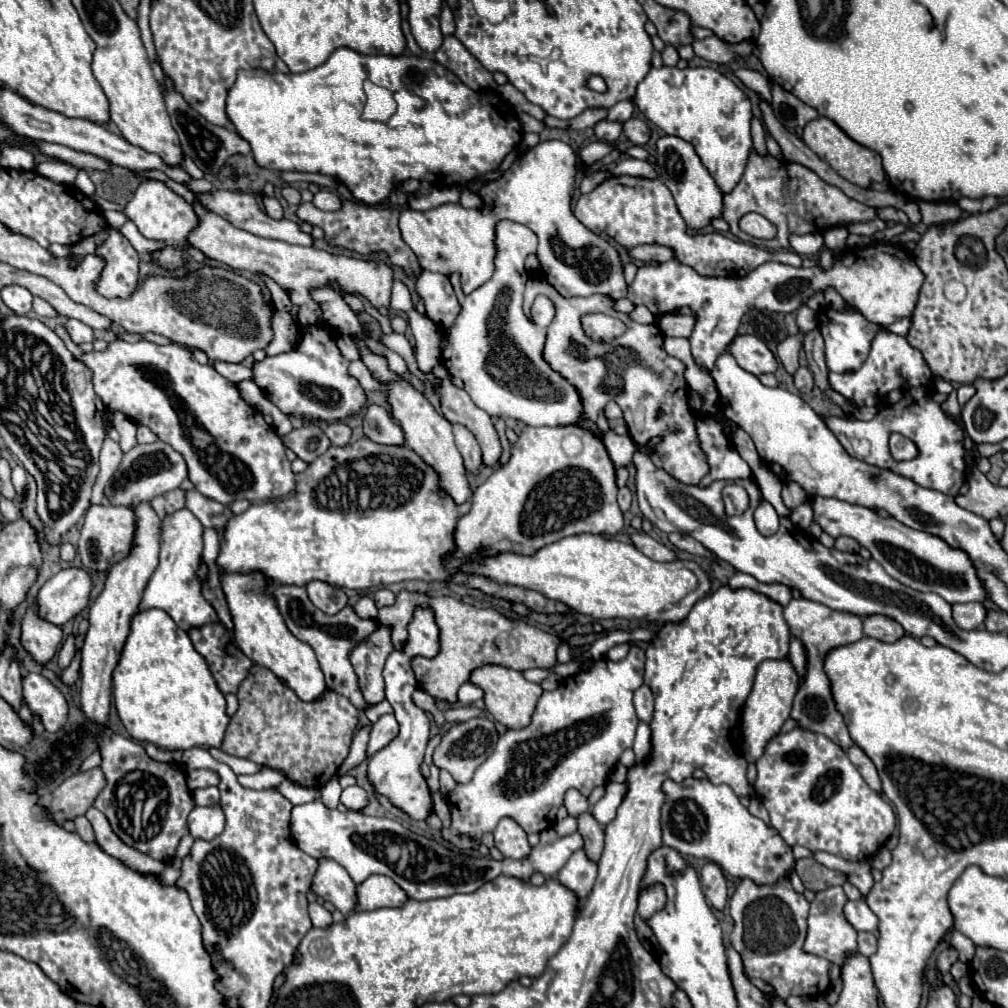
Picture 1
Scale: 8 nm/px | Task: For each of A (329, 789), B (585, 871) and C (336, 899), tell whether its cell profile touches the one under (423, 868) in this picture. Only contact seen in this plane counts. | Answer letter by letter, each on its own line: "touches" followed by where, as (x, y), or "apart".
A: touches (326, 804)
B: touches (566, 861)
C: touches (342, 867)

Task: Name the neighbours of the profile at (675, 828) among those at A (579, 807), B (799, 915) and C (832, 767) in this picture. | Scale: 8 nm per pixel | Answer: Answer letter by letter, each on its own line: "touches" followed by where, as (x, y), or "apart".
A: apart
B: touches (762, 883)
C: touches (781, 837)

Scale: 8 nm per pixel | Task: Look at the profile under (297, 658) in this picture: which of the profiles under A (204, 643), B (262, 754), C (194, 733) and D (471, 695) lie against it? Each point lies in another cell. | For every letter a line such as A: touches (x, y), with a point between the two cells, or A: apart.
A: touches (240, 649)
B: touches (288, 686)
C: apart
D: apart

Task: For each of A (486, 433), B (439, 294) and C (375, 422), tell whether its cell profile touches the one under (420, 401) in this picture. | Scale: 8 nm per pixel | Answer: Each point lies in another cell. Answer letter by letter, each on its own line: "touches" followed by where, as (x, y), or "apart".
A: touches (444, 416)
B: apart
C: touches (398, 425)

